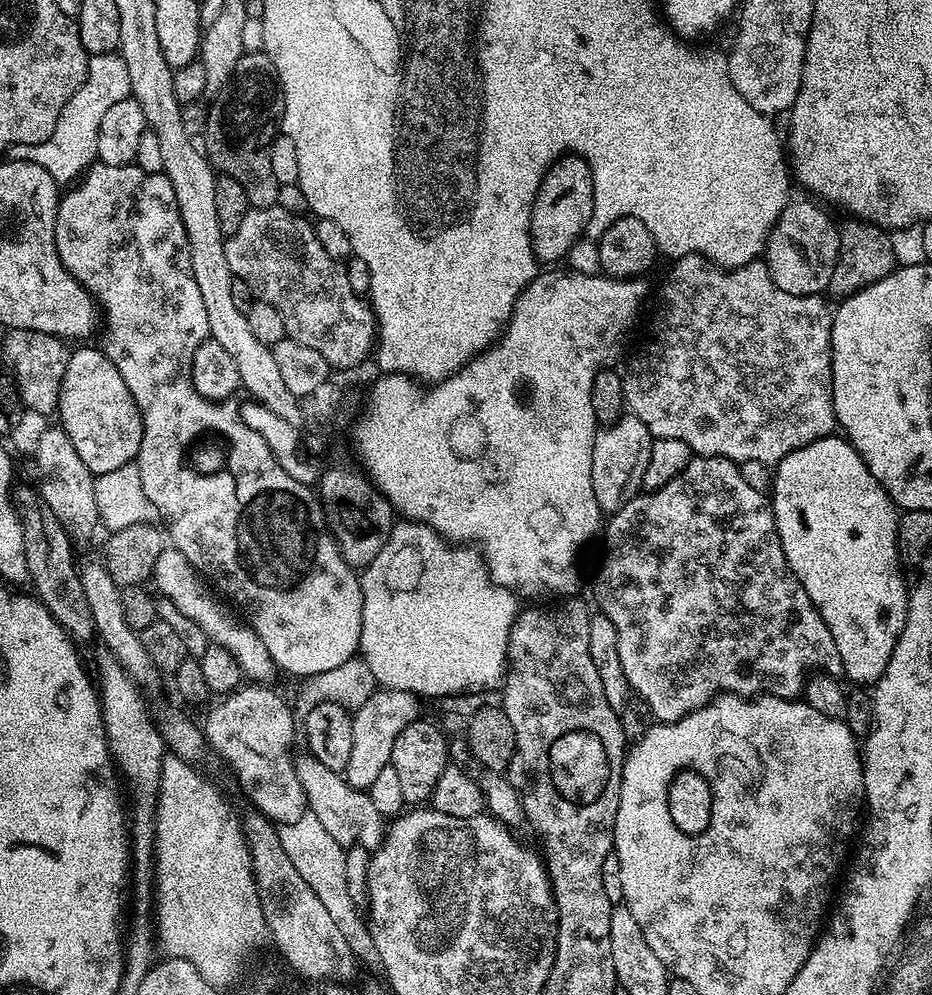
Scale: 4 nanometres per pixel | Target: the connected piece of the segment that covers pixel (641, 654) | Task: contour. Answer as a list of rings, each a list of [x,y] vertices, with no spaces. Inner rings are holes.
[[[697,455],[688,463],[686,470],[678,474],[678,478],[666,482],[666,486],[662,486],[657,492],[635,495],[621,509],[611,513],[607,517],[603,536],[604,561],[596,572],[599,611],[610,618],[610,622],[614,622],[614,630],[618,630],[618,658],[622,658],[622,670],[626,670],[629,689],[644,699],[645,706],[656,715],[657,721],[674,724],[687,712],[698,710],[703,704],[711,702],[717,693],[749,698],[763,694],[791,700],[805,691],[811,668],[820,668],[816,670],[824,674],[841,671],[842,658],[834,646],[834,638],[822,614],[812,605],[806,590],[789,571],[788,560],[780,549],[780,536],[776,533],[776,519],[769,497],[763,492],[753,490],[746,483],[746,478],[742,478],[739,467],[733,461],[724,460],[720,456]]]

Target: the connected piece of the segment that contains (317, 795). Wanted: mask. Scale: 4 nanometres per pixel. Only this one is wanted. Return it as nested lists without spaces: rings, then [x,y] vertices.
[[[310,754],[303,755],[297,755],[293,764],[299,784],[303,788],[307,809],[316,815],[325,831],[340,846],[350,848],[358,845],[369,850],[377,849],[386,836],[386,818],[375,809],[368,794],[357,792],[341,773],[330,770]]]

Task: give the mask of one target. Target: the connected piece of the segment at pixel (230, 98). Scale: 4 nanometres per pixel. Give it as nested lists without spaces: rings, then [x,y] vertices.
[[[263,50],[245,51],[238,66],[234,66],[234,74],[215,96],[202,143],[208,163],[219,175],[234,178],[234,182],[246,190],[251,207],[277,207],[280,183],[274,178],[271,144],[284,110],[284,91],[280,89],[280,79],[268,53]]]

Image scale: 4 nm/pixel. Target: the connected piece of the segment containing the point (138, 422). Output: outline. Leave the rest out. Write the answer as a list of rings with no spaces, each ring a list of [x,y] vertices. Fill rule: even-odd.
[[[99,347],[80,348],[68,358],[66,372],[62,374],[59,427],[69,436],[74,450],[94,477],[110,474],[122,466],[133,463],[142,446],[142,418],[122,374],[114,370],[114,362],[104,356]]]

